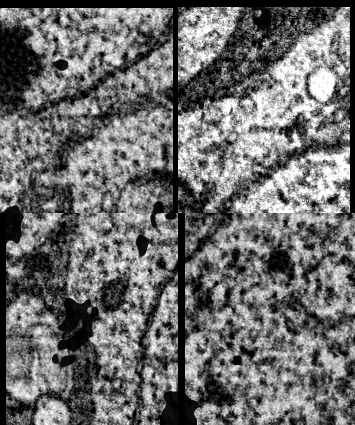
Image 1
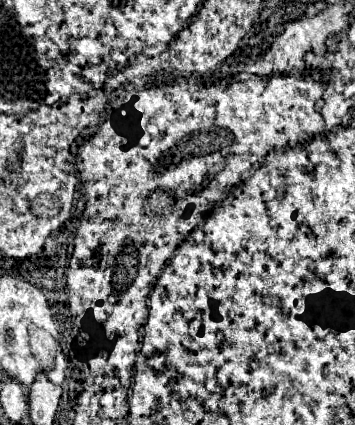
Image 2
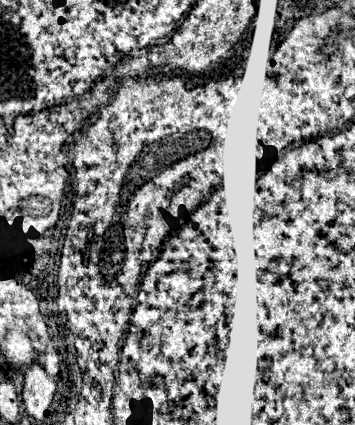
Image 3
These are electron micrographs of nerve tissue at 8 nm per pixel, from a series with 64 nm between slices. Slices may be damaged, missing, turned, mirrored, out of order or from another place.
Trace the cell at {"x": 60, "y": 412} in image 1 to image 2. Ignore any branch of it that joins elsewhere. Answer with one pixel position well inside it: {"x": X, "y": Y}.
{"x": 43, "y": 400}

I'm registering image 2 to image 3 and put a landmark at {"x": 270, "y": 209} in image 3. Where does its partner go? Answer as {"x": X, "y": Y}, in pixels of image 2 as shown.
{"x": 259, "y": 209}

